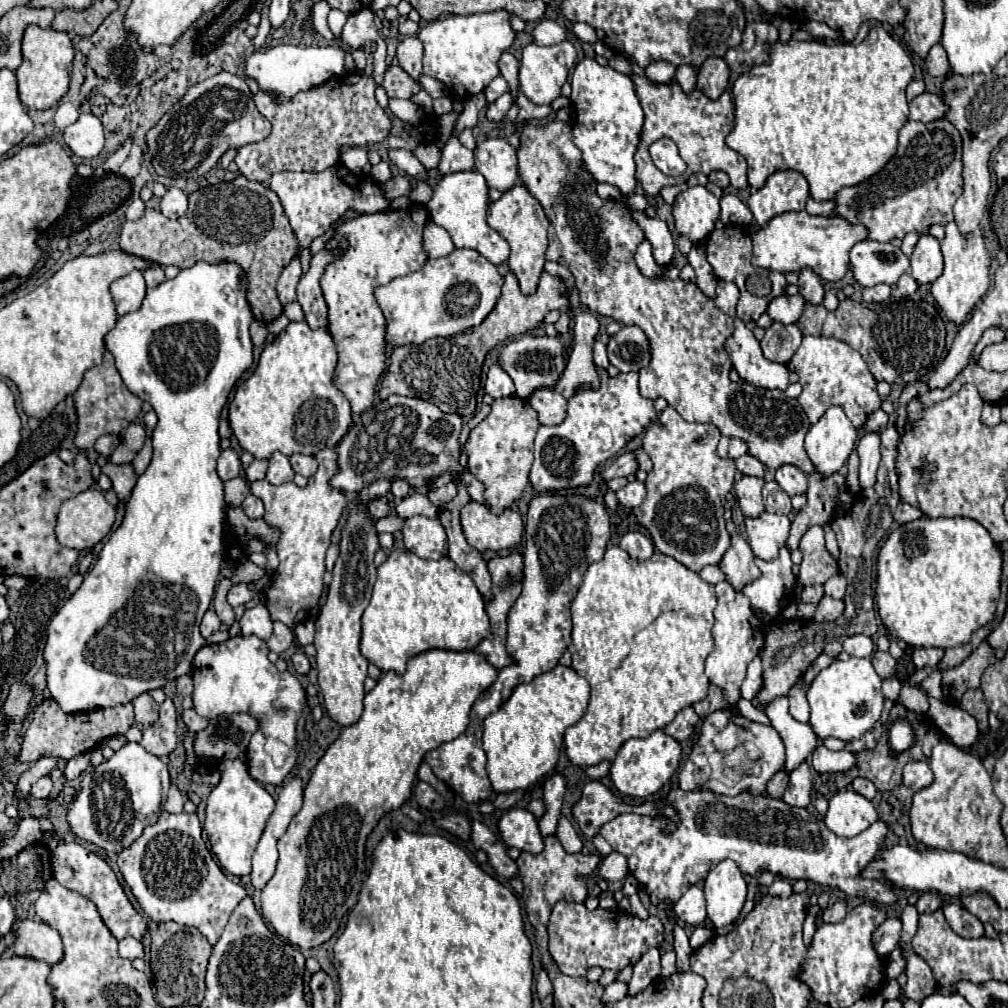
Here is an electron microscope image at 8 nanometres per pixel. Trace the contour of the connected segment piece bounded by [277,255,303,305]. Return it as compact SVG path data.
M299 255L291 259L291 263L283 269L281 277L279 277L279 283L277 283L277 295L279 295L279 301L283 305L295 301L295 287L299 283L299 277L301 277L301 263L299 263Z

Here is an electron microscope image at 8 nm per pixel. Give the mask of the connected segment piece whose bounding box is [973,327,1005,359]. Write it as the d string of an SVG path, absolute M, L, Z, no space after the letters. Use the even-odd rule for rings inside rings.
M989 327L985 333L983 333L983 337L979 339L979 343L975 345L975 359L977 359L977 355L987 347L987 345L993 345L993 343L1001 343L1005 339L1005 331L1001 331L999 327Z

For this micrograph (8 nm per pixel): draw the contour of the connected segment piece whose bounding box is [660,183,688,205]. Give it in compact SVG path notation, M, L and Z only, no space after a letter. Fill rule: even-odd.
M681 183L678 185L673 185L673 187L667 187L667 189L663 189L660 191L660 195L663 198L664 202L672 205L677 197L677 195L687 188L686 183Z

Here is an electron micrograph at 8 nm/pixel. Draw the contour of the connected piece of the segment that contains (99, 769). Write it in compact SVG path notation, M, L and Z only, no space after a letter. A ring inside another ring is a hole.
M125 743L109 761L95 767L91 775L85 775L81 787L73 801L67 805L67 823L71 833L83 841L105 849L107 853L121 853L133 841L143 835L147 825L153 825L163 809L165 787L170 787L171 779L167 765L157 757L147 753L139 743ZM103 773L113 773L121 779L127 801L117 801L113 787L103 785Z

